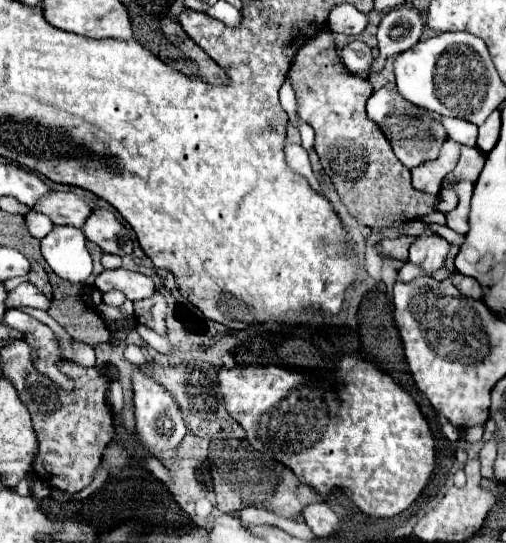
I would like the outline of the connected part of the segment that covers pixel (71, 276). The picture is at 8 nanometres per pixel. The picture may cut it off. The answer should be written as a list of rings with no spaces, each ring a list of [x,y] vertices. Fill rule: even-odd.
[[[54,227],[42,241],[42,257],[50,269],[72,283],[82,283],[92,273],[86,237],[76,227]]]

